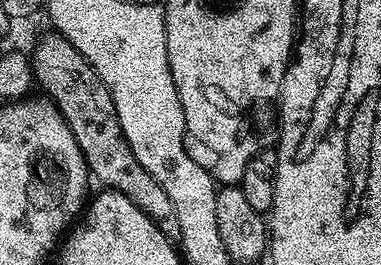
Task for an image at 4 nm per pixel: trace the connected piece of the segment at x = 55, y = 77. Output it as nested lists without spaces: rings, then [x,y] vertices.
[[[56,30],[50,31],[50,33],[50,36],[45,36],[38,42],[37,49],[32,49],[33,78],[39,88],[45,91],[42,93],[45,93],[57,105],[71,134],[75,134],[75,142],[79,146],[79,150],[83,150],[83,158],[89,167],[90,177],[96,183],[98,180],[102,189],[121,192],[127,198],[131,198],[131,202],[135,202],[135,206],[142,208],[152,218],[159,226],[159,230],[173,245],[180,245],[179,214],[175,214],[175,206],[171,202],[171,198],[167,198],[167,190],[163,190],[163,186],[159,186],[159,182],[155,182],[155,178],[151,178],[151,174],[147,174],[147,170],[143,170],[143,162],[139,162],[139,158],[135,158],[135,154],[123,134],[123,126],[119,126],[119,114],[115,110],[115,98],[111,98],[111,90],[103,82],[103,78],[99,78],[99,74],[87,63],[85,56],[79,54],[79,50],[75,50],[75,46],[71,46],[71,42],[67,38],[61,36],[60,32]]]

